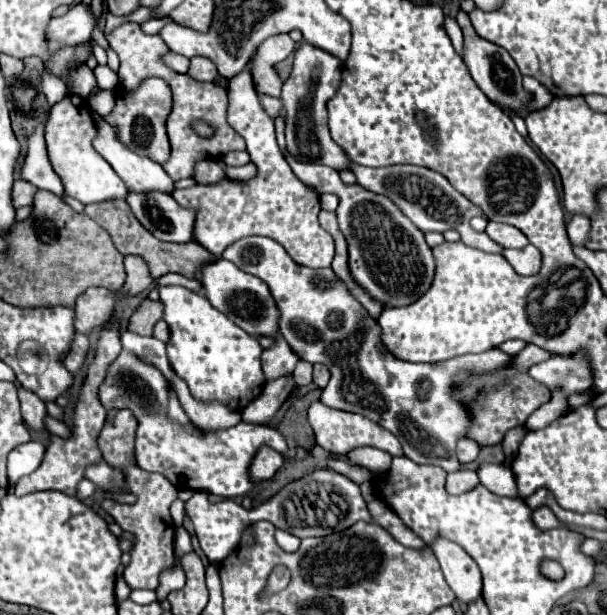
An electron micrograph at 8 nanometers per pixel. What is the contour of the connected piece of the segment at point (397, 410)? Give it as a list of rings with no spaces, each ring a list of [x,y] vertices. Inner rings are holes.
[[[243,237],[237,243],[229,245],[223,257],[235,263],[241,271],[255,275],[269,285],[269,291],[273,299],[277,301],[277,307],[281,313],[279,333],[287,339],[287,343],[299,355],[299,359],[305,359],[309,363],[323,363],[329,367],[331,371],[331,381],[327,385],[329,393],[347,393],[347,395],[351,393],[351,397],[321,397],[321,403],[325,403],[327,407],[341,409],[341,411],[365,415],[367,419],[389,429],[401,441],[403,455],[409,457],[413,463],[437,465],[445,469],[447,473],[461,469],[455,457],[455,445],[457,445],[457,439],[465,437],[465,431],[469,427],[469,415],[463,409],[463,405],[451,397],[453,389],[457,387],[457,383],[453,383],[453,373],[499,371],[507,367],[511,361],[507,353],[503,353],[501,349],[489,349],[477,355],[461,355],[461,357],[441,361],[441,363],[401,361],[383,349],[381,339],[379,339],[379,333],[381,333],[379,323],[369,317],[363,305],[347,291],[345,283],[333,273],[333,269],[301,267],[287,255],[287,251],[277,241],[267,239],[267,237]]]

